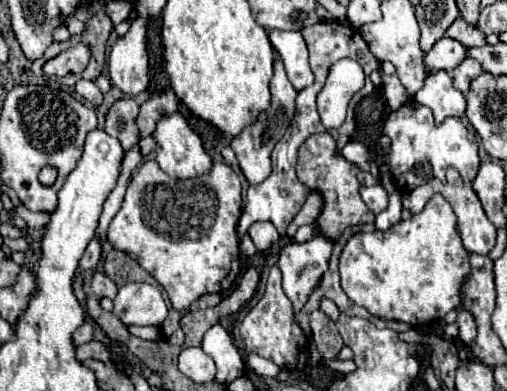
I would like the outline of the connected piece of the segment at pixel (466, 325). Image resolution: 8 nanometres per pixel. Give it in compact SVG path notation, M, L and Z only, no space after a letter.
M459 310L459 318L457 318L457 326L459 326L459 338L465 342L467 346L471 345L471 342L475 340L477 336L477 324L475 324L475 318L469 310Z

